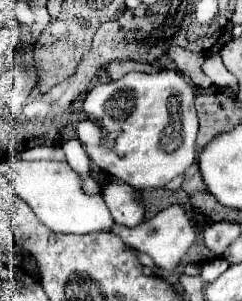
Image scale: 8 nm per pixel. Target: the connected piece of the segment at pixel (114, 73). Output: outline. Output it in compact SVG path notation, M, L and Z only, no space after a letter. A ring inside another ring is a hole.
M113 61L107 65L107 71L111 75L113 81L121 79L123 75L131 73L131 71L145 71L145 73L153 73L153 71L159 71L157 65L151 65L151 63L137 63L137 61Z

